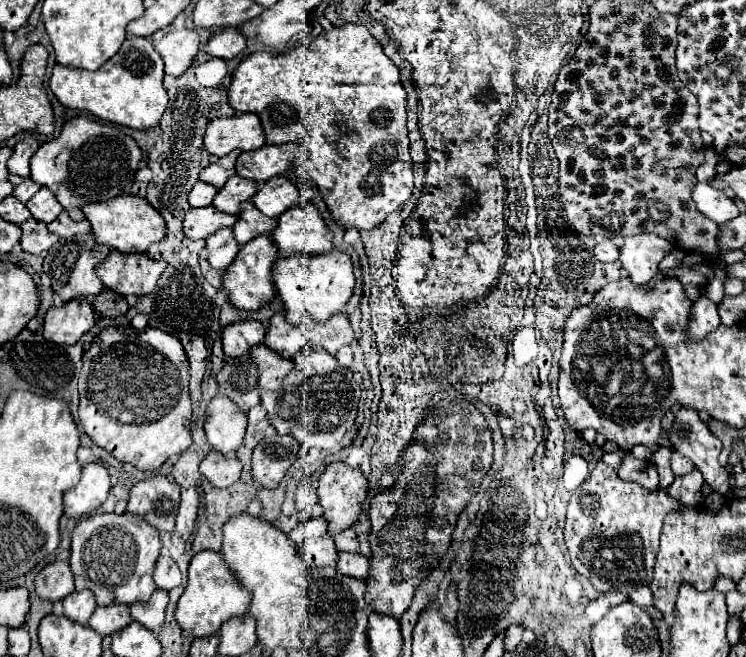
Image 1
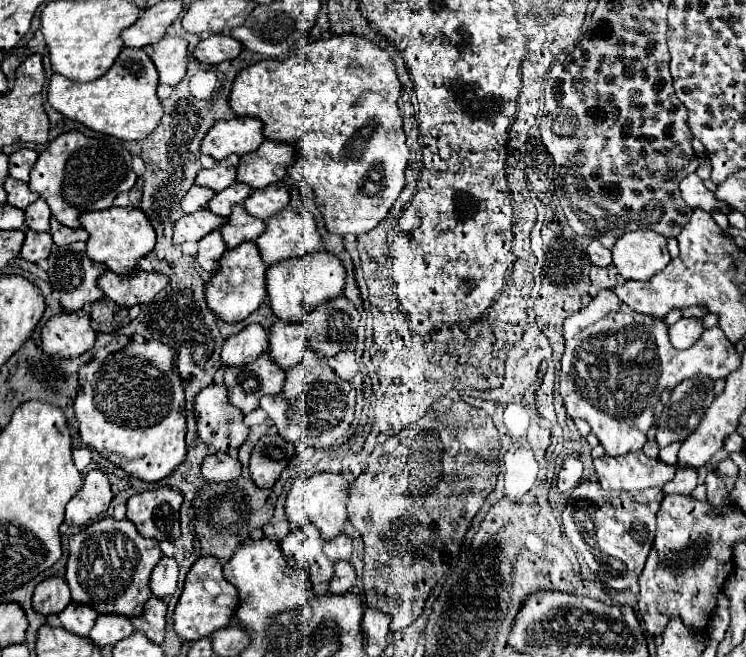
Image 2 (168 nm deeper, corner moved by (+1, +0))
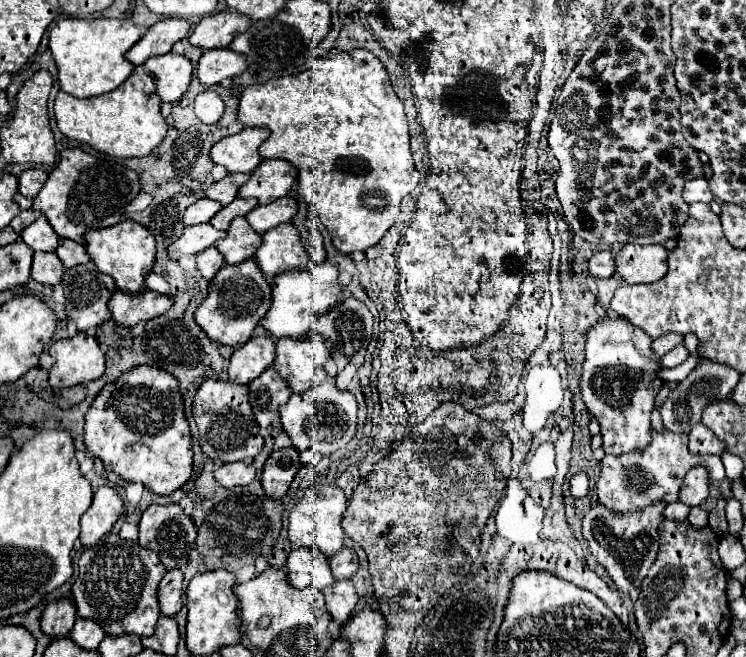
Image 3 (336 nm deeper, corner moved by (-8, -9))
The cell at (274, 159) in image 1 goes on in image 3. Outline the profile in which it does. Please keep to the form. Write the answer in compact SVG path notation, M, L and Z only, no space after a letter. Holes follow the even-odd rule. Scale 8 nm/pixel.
M262 160L250 174L248 182L240 186L240 198L256 198L260 204L270 204L276 198L288 194L296 182L296 168L286 160Z

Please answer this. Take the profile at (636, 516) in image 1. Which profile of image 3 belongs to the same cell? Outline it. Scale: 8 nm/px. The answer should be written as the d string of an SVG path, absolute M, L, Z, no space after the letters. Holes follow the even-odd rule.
M664 502L652 504L650 508L644 508L642 512L636 512L632 516L616 516L608 512L608 508L604 508L602 504L596 504L596 508L592 508L582 520L582 534L590 546L592 556L608 570L610 578L624 594L628 594L634 588L640 588L642 580L646 578L650 566L656 560L660 546L656 532L660 522L664 520L662 510Z

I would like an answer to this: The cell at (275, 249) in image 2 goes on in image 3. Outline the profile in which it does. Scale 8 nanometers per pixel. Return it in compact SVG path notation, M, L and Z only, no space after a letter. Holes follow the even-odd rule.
M280 224L262 236L262 246L256 252L256 262L266 278L286 270L308 266L310 257L304 250L298 230L292 224Z

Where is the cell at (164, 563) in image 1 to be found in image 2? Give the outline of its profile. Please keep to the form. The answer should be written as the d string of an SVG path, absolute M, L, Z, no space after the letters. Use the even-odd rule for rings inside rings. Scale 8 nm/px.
M163 557L151 575L151 591L155 597L169 597L175 593L177 587L177 563L173 557Z

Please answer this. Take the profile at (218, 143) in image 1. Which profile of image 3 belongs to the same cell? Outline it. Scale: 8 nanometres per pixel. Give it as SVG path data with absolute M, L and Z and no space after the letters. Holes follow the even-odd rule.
M244 128L242 132L216 142L210 150L210 158L228 172L252 174L262 162L258 148L268 136L270 132L266 128Z

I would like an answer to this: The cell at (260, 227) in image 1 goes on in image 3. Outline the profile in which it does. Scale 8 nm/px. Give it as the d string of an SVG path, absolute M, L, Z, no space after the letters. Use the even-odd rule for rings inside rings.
M236 218L230 224L228 236L218 240L214 246L224 256L226 264L240 264L248 258L254 258L260 242L262 242L262 236L252 230L246 218Z

